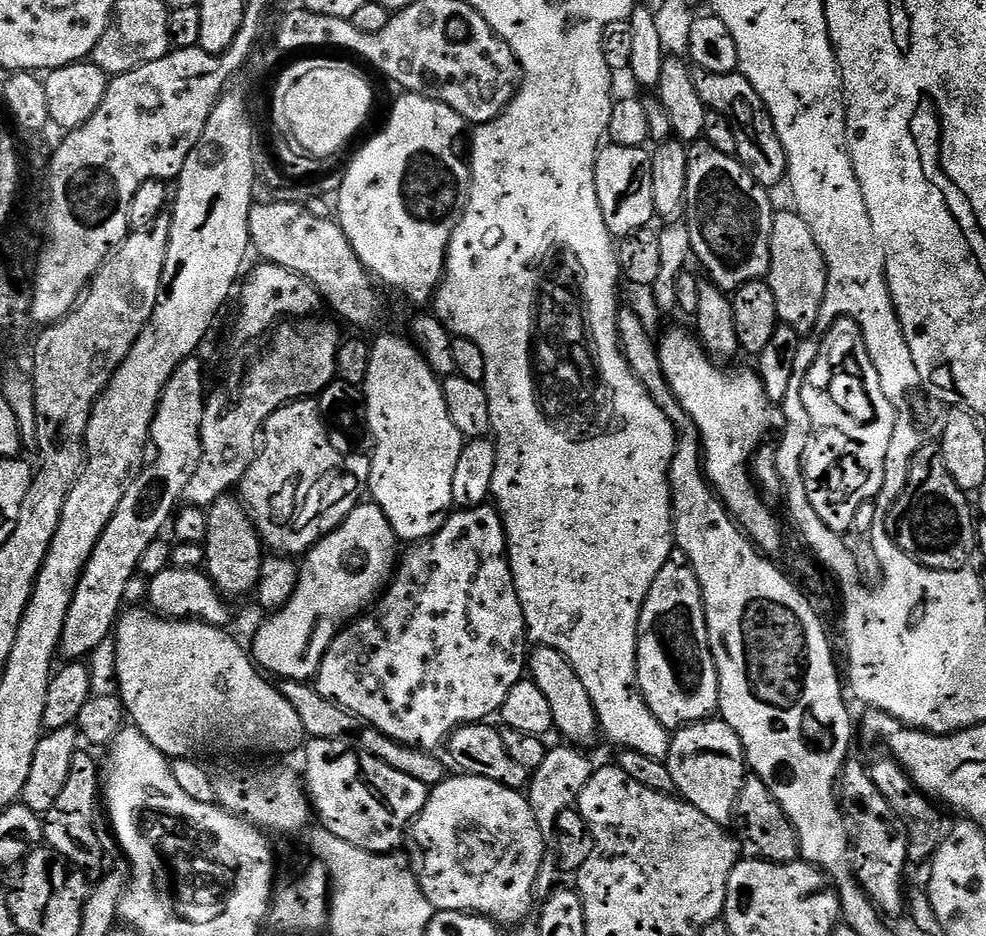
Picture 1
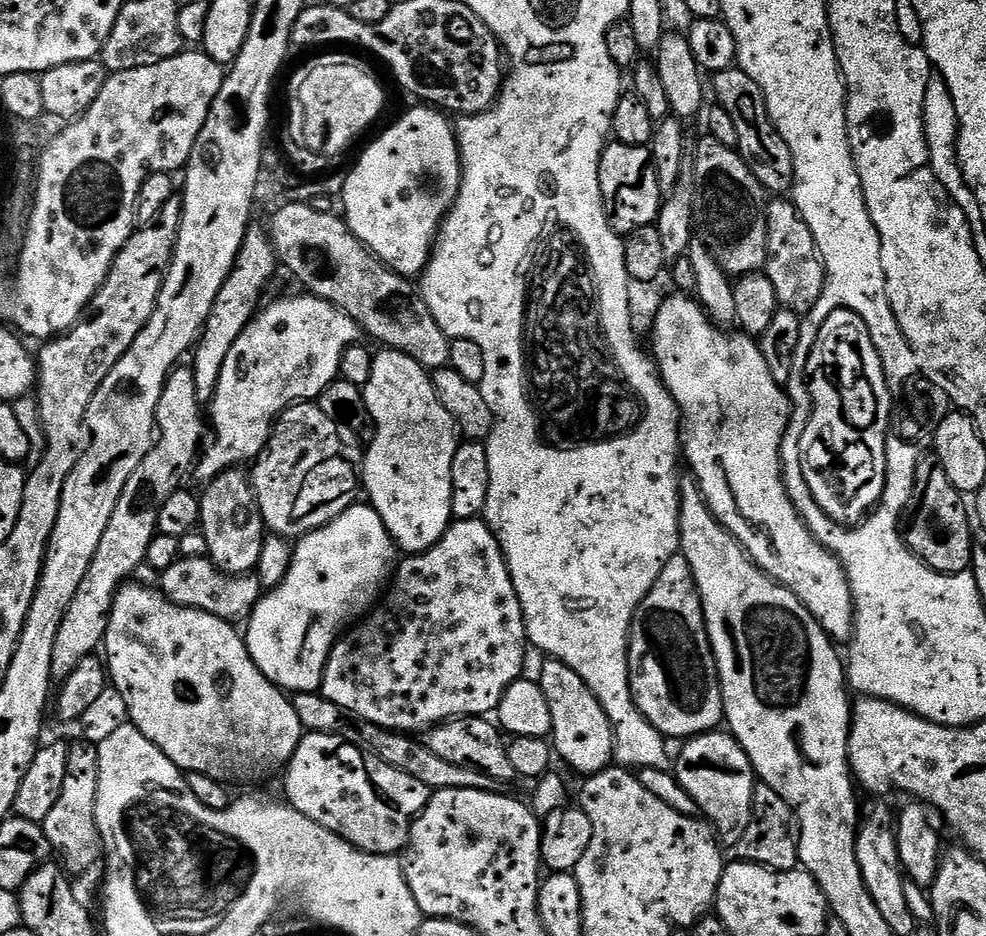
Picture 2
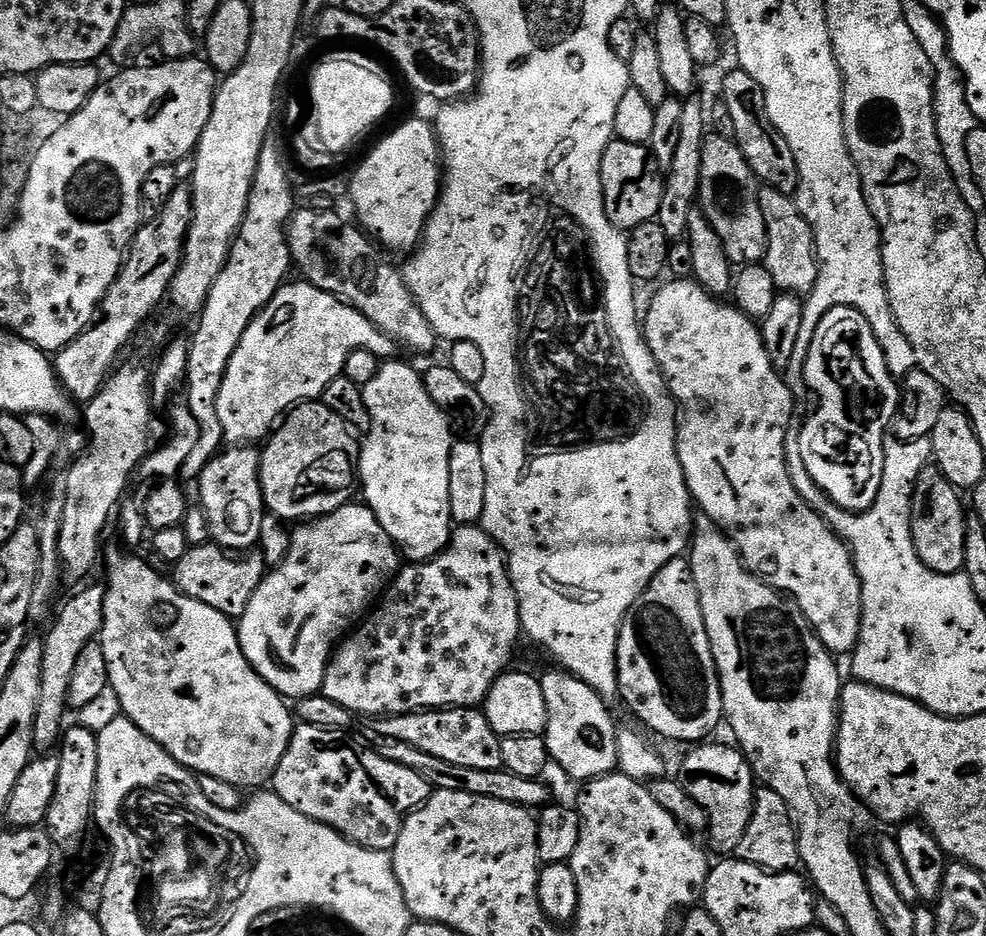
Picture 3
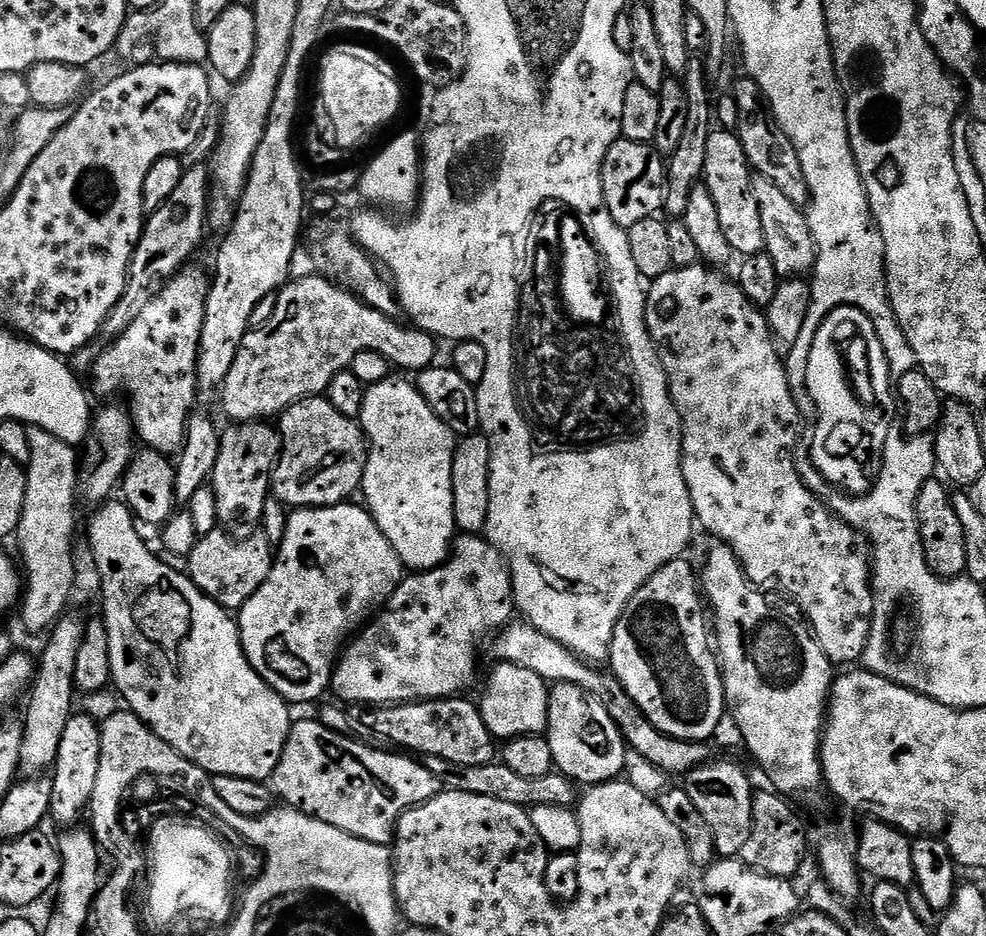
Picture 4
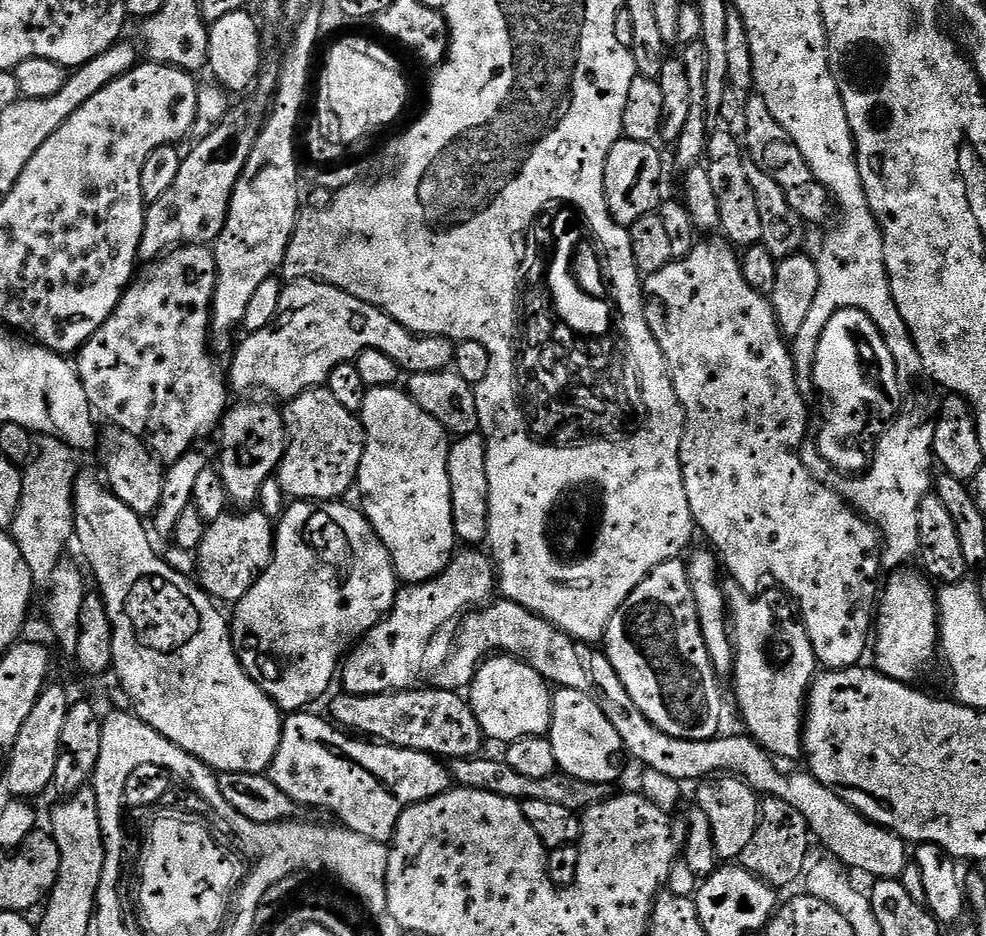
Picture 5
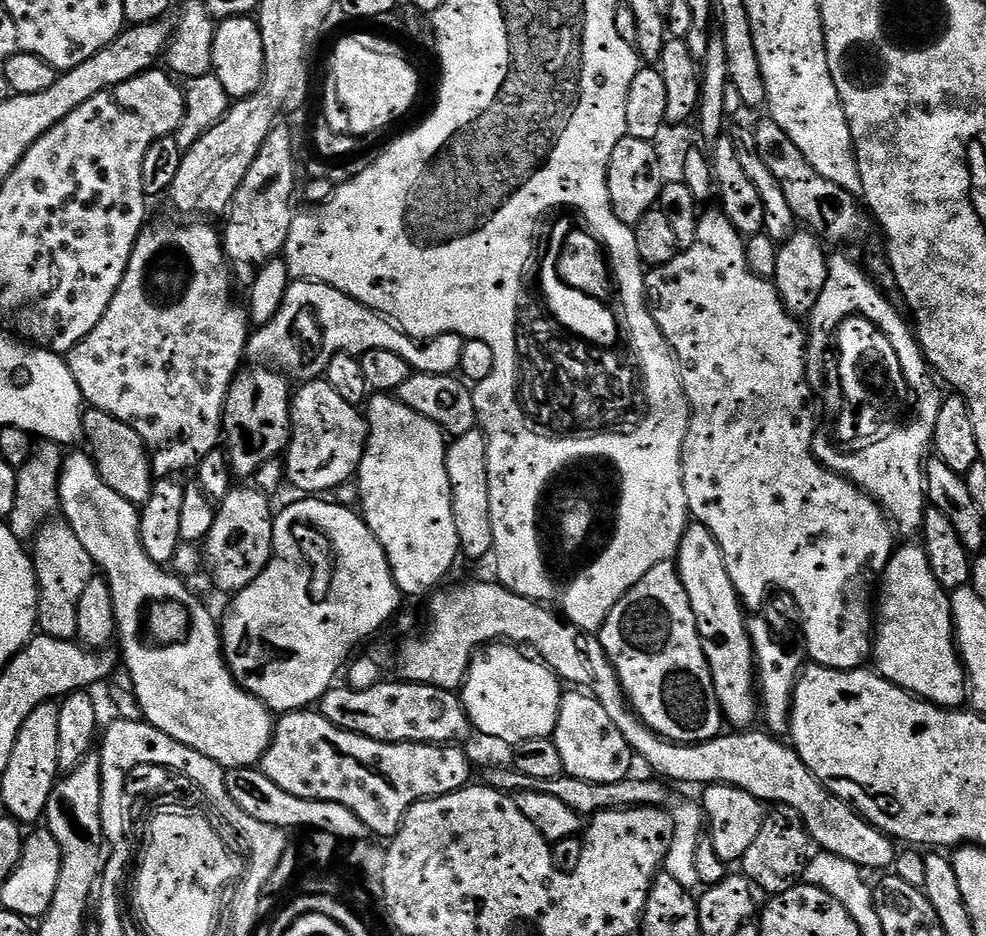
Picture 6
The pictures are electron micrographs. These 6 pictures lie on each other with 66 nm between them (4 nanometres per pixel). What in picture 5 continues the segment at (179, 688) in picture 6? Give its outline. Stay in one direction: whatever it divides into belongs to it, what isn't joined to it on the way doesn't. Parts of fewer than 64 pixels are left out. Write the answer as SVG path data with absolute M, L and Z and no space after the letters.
M84 471L77 475L73 510L76 511L75 543L80 543L96 575L99 595L103 596L110 614L115 679L132 700L135 715L217 773L267 773L278 750L282 712L240 665L232 645L229 621L216 609L217 601L192 576L183 576L168 565L163 555L156 556L145 521L105 487L101 477L99 480L94 473Z

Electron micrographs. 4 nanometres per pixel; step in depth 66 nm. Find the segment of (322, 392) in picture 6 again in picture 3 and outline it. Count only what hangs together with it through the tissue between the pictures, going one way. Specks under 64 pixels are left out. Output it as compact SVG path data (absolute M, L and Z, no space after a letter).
M322 402L297 404L260 452L265 509L285 522L307 522L343 508L353 499L351 488L358 484L361 445L355 438L348 424Z

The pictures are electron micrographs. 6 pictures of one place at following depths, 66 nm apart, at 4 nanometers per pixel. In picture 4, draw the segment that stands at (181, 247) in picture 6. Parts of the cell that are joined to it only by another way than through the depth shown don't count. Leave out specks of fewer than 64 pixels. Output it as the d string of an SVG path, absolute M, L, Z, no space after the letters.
M185 266L164 285L163 290L153 297L152 300L146 302L142 306L137 317L130 322L127 330L121 332L119 336L115 337L111 341L112 344L104 353L97 355L93 359L92 367L90 369L90 377L92 376L93 384L91 391L97 392L100 396L112 396L115 392L125 392L128 395L128 401L126 401L127 407L130 409L130 415L132 417L133 425L136 429L137 435L141 441L144 440L149 449L153 452L161 452L162 455L172 458L179 453L180 449L184 447L184 440L188 437L188 421L192 419L194 413L197 411L198 405L196 405L196 396L200 392L198 386L198 378L196 377L196 371L198 370L198 346L200 345L200 335L202 334L202 326L204 325L204 315L206 314L206 298L208 297L208 286L210 283L209 273L203 272L200 268L192 268L193 266Z

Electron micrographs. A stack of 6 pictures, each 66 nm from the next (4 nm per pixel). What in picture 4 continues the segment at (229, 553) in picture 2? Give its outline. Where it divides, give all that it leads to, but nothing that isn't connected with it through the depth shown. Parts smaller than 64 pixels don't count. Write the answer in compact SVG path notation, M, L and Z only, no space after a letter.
M244 422L223 429L218 462L212 471L210 487L218 502L220 528L229 533L251 533L260 523L262 506L266 506L270 499L272 472L280 456L282 437L273 425L271 428L268 424L271 423Z

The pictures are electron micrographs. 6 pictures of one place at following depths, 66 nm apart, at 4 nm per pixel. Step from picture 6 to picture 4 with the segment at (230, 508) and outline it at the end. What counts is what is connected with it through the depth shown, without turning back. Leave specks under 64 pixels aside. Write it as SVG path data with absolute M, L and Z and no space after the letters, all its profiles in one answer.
M217 530L197 539L194 550L186 557L186 575L214 602L239 610L266 582L273 563L274 546L263 534L236 539L227 531Z

